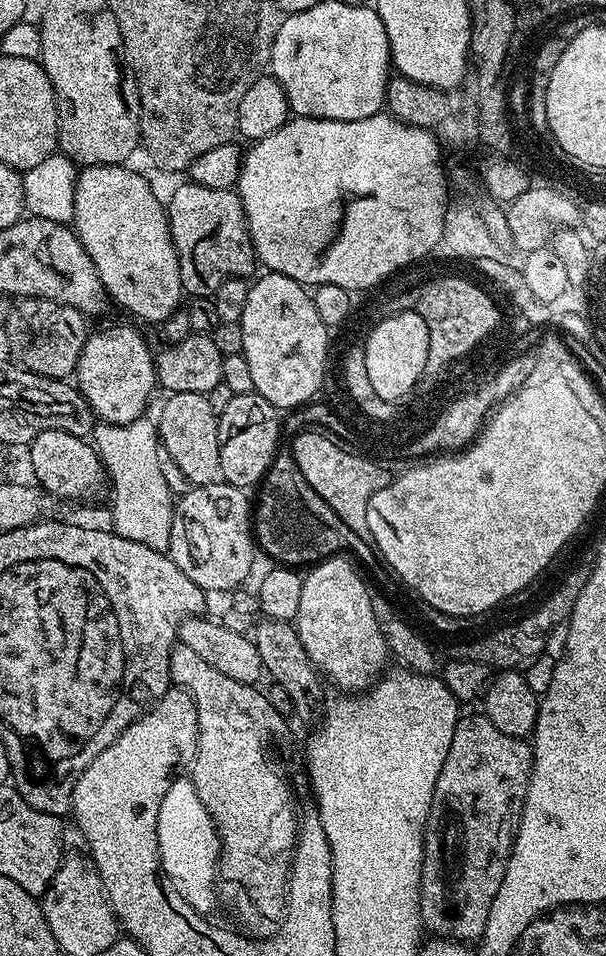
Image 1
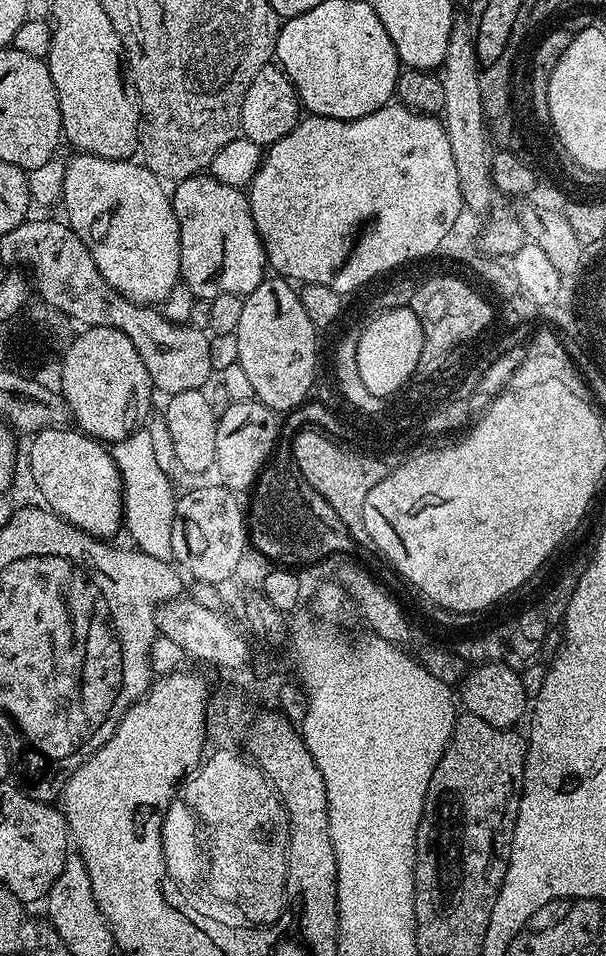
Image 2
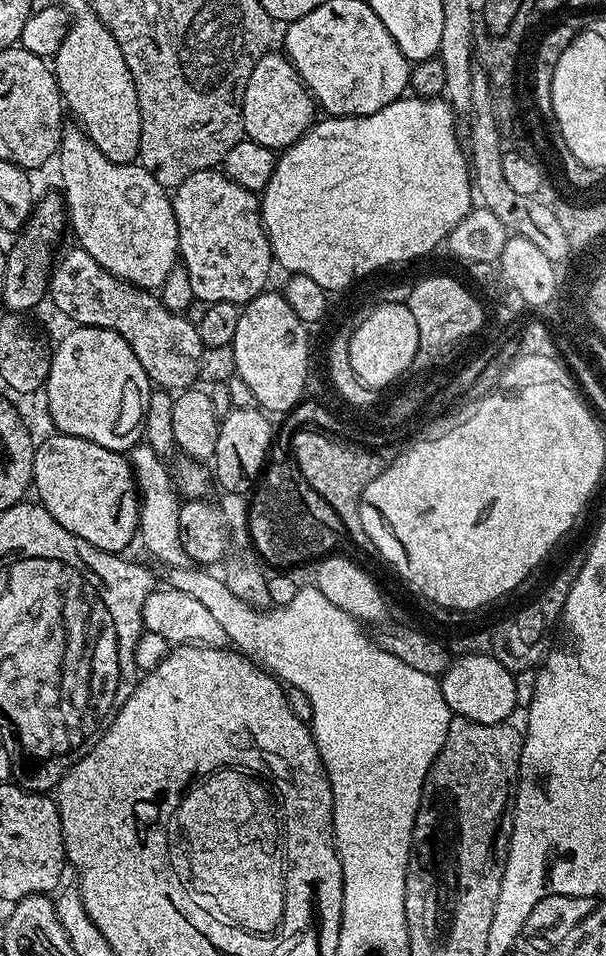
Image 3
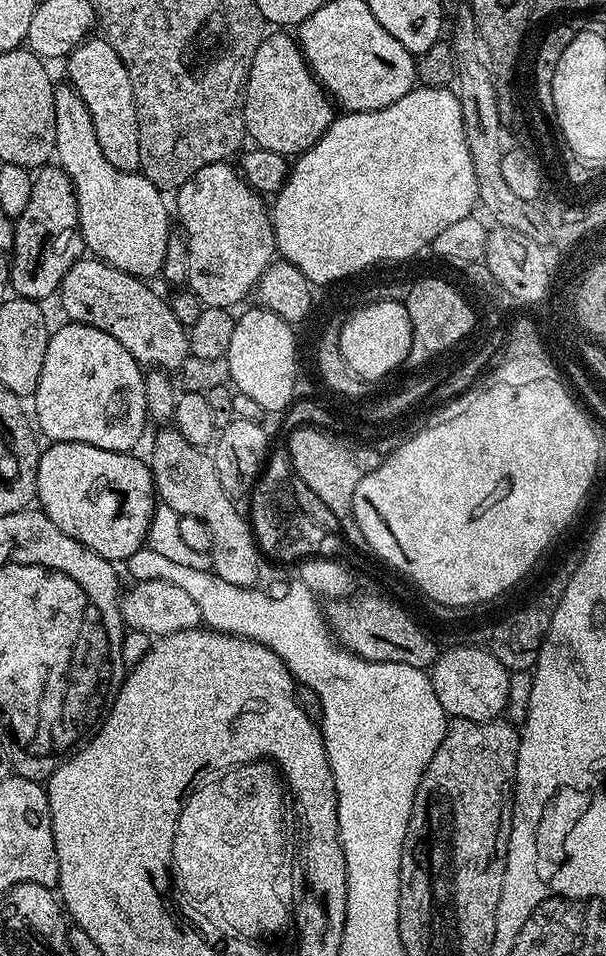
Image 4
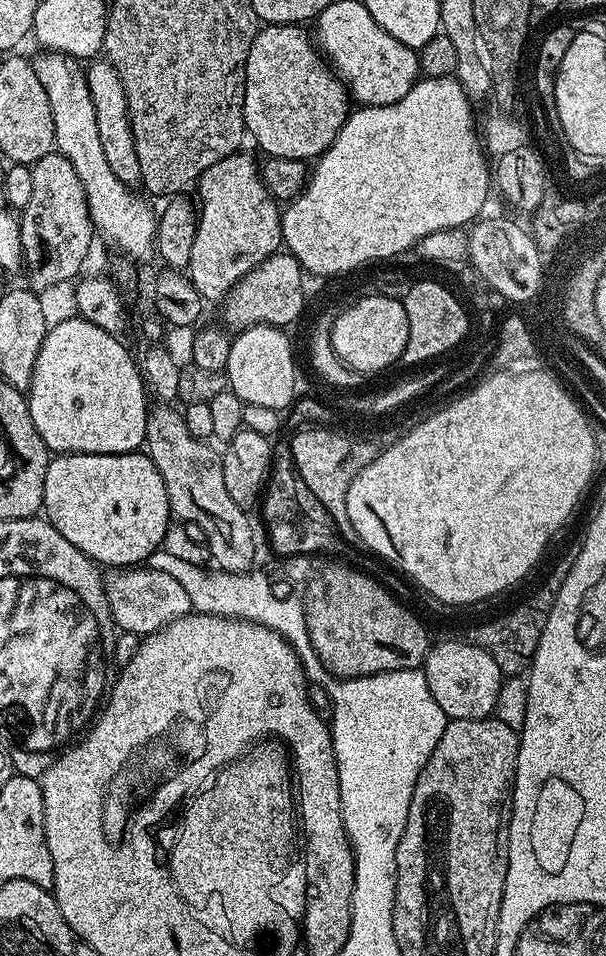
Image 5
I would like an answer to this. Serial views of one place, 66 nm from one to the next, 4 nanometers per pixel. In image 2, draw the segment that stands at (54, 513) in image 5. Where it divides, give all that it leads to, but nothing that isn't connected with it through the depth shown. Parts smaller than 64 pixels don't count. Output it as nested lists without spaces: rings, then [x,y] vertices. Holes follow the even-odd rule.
[[[72,426],[43,428],[31,437],[28,472],[45,505],[97,538],[112,538],[124,523],[124,487],[111,451]]]

